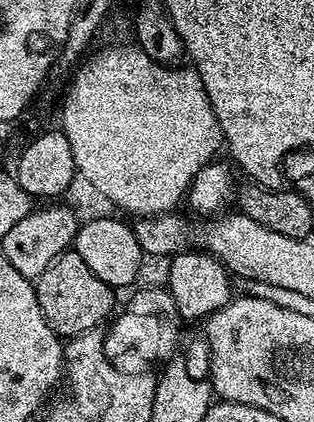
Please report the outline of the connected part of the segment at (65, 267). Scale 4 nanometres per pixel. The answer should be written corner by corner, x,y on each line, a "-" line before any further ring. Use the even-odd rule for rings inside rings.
73,248
57,256
57,260
53,260
53,264
49,264
49,268
45,268
45,272
41,272
41,276
34,279
34,283
37,304
41,304
41,312
49,328
53,328
55,334
67,340
74,338
76,334
102,327
102,322
106,323
116,309
116,291
109,284
105,284
105,280
97,280
97,276
89,272
85,260
81,260
81,256
77,256

